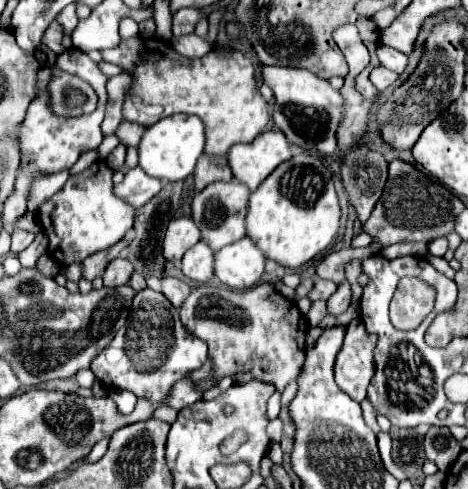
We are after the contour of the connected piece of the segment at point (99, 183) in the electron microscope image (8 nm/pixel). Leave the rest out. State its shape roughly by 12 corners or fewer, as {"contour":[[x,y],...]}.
{"contour":[[94,162],[38,208],[62,266],[110,248],[136,210]]}

